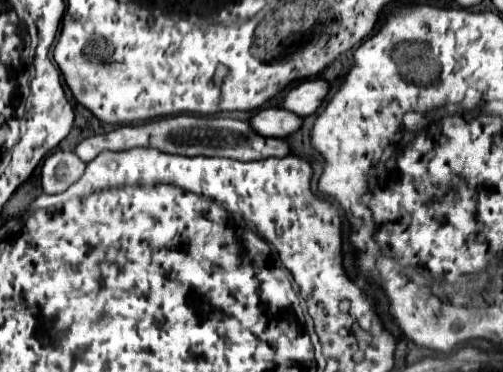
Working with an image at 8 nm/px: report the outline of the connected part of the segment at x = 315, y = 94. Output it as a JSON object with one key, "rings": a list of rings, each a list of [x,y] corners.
{"rings":[[[325,79],[303,81],[285,95],[281,107],[289,109],[301,117],[307,117],[319,109],[319,105],[327,97],[327,93],[329,93],[329,83]]]}

